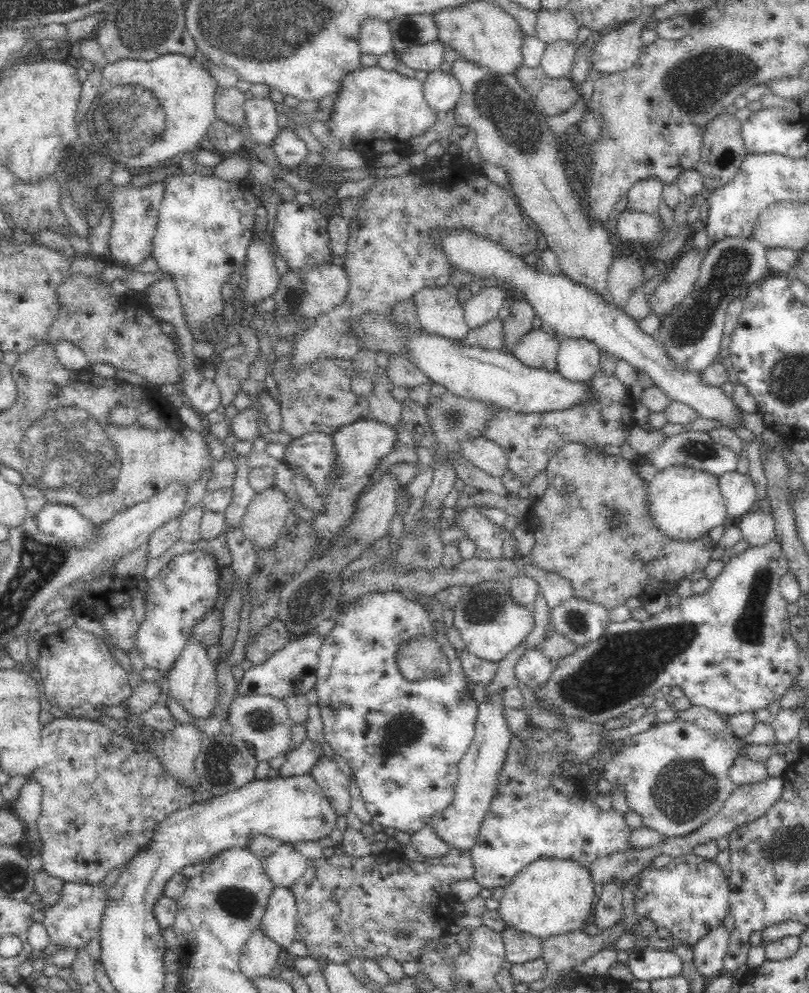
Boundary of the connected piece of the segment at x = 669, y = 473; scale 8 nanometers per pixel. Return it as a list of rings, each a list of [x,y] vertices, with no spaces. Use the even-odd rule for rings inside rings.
[[[675,464],[663,468],[648,482],[650,513],[658,529],[670,537],[698,538],[727,517],[724,495],[718,485],[718,476],[700,468]]]

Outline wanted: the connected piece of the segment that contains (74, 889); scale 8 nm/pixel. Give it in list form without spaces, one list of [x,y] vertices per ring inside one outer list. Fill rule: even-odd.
[[[64,883],[59,899],[50,906],[43,906],[42,924],[46,927],[50,944],[58,948],[58,952],[67,953],[68,948],[76,952],[86,950],[92,940],[99,941],[102,931],[102,916],[108,900],[107,889],[102,886],[79,883]]]

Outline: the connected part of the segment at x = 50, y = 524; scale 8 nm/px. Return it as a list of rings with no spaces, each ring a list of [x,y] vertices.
[[[47,502],[34,517],[40,531],[78,547],[91,543],[95,537],[97,525],[63,503]]]

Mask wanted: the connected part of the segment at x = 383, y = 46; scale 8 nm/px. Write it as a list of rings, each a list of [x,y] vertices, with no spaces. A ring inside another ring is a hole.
[[[368,18],[360,28],[359,47],[362,53],[374,54],[377,57],[390,54],[394,52],[392,40],[389,23],[379,18],[374,18],[374,20]]]

